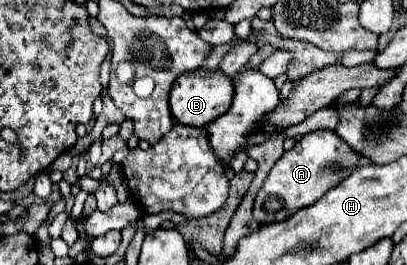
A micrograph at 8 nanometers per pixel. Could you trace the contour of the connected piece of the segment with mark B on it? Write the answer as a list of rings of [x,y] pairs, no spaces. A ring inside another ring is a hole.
[[[200,68],[200,70],[194,70],[194,72],[182,74],[172,84],[172,90],[168,94],[170,114],[176,118],[178,124],[204,128],[228,110],[228,106],[232,104],[232,96],[234,96],[234,86],[232,86],[232,80],[228,76],[220,74],[220,70],[210,72],[210,70]]]

